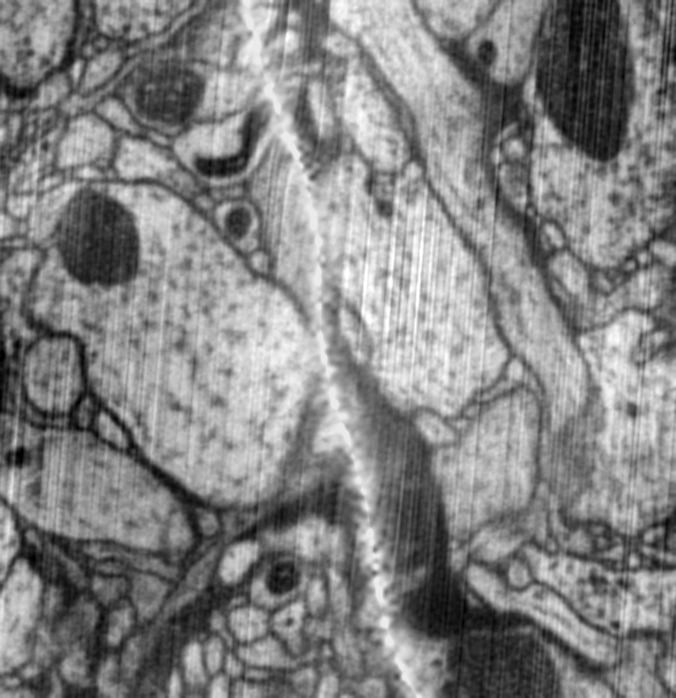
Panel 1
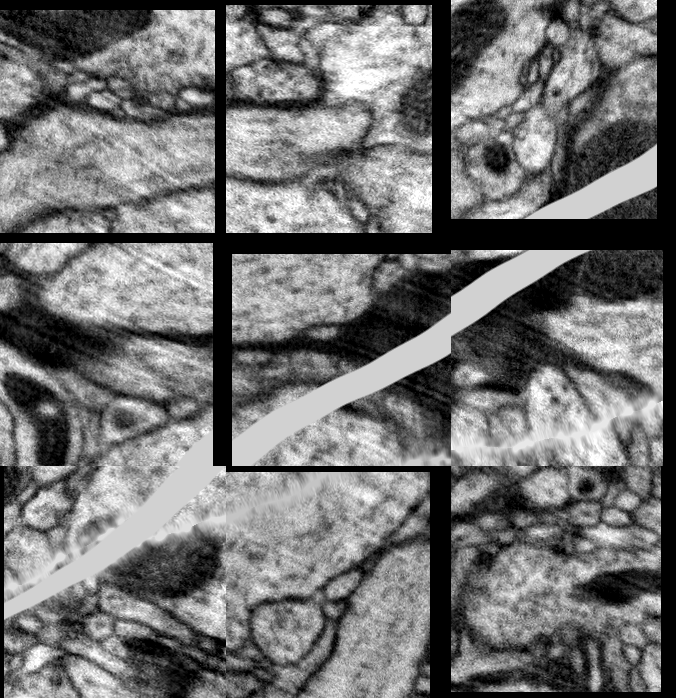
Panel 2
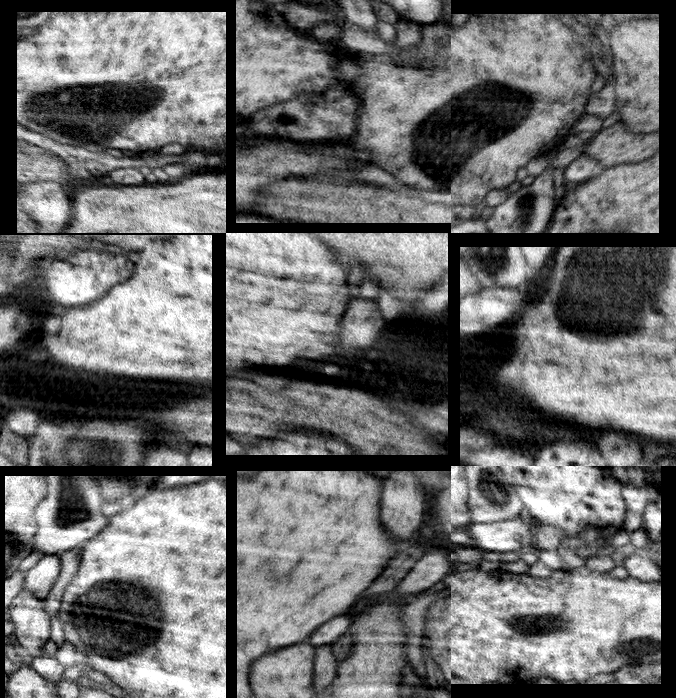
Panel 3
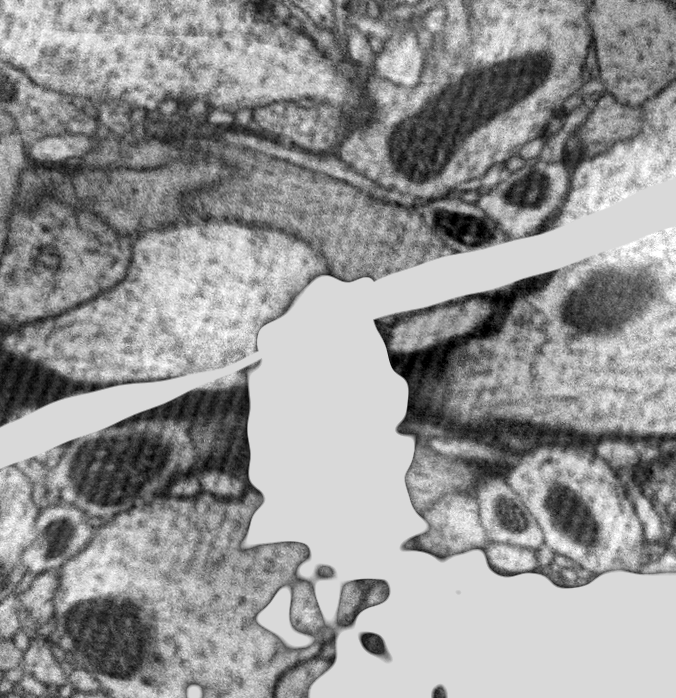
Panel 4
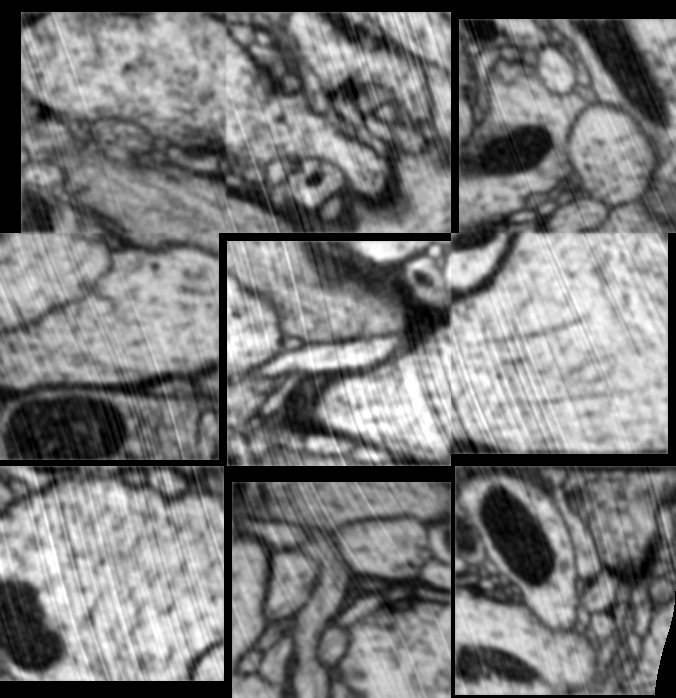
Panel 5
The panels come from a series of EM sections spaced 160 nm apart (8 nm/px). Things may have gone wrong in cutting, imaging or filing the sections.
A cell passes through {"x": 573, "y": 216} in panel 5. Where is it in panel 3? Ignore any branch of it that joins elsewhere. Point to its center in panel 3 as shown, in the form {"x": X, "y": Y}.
{"x": 616, "y": 148}

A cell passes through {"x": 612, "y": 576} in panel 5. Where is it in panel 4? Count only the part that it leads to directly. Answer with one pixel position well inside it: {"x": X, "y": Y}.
{"x": 670, "y": 566}

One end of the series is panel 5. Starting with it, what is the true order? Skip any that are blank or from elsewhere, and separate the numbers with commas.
5, 4, 3, 2, 1

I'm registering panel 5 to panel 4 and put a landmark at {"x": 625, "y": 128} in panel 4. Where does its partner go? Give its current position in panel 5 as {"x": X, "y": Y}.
{"x": 604, "y": 217}

